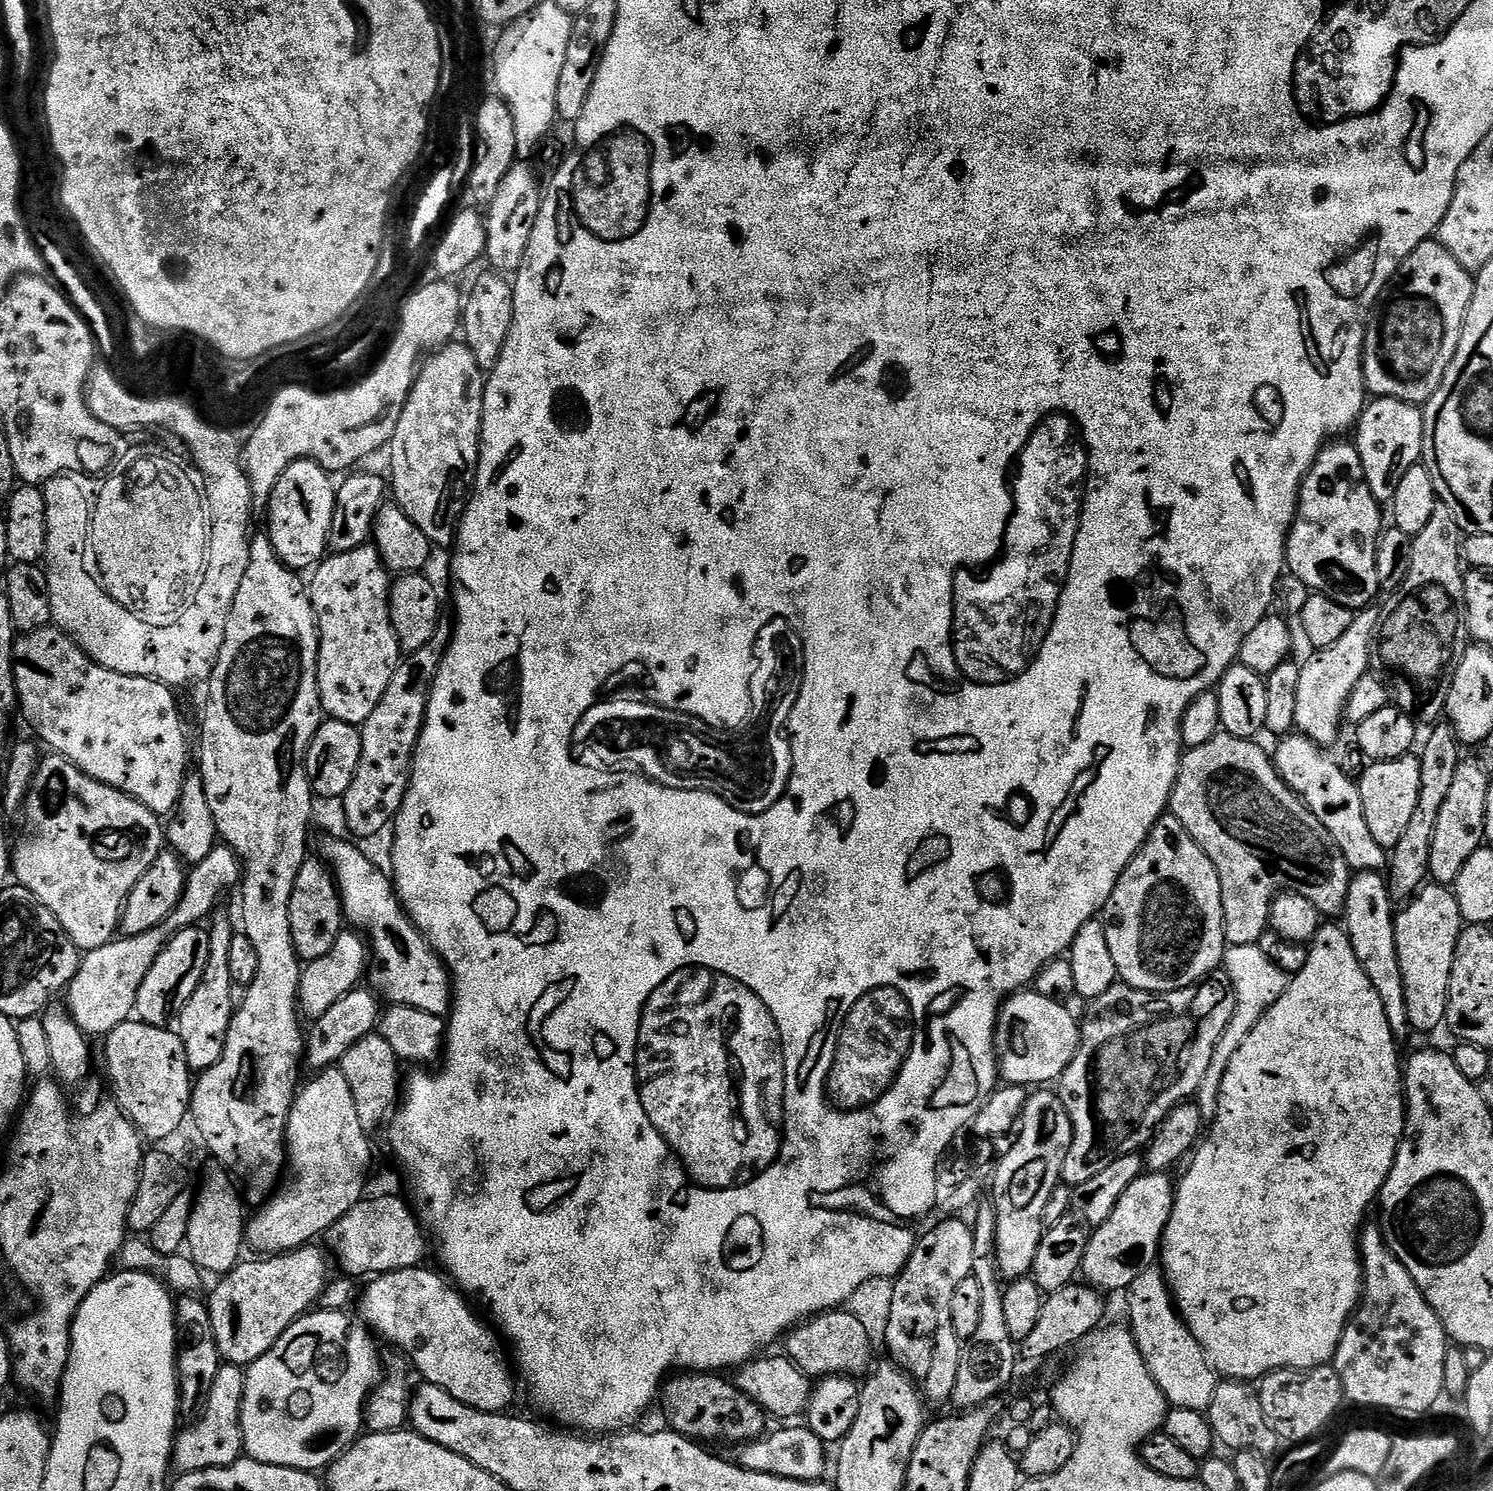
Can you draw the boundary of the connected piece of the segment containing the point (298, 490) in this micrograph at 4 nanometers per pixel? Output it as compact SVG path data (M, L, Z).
M299 460L286 466L286 470L278 478L266 509L266 535L270 538L278 558L288 568L312 570L325 559L329 551L328 535L331 519L334 518L337 492L337 485L332 484L332 480L330 473L313 460Z

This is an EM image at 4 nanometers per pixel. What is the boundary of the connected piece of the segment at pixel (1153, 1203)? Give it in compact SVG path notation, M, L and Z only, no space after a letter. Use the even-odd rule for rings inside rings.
M1145 1171L1130 1186L1122 1198L1118 1198L1118 1206L1114 1206L1114 1214L1106 1218L1106 1222L1095 1225L1089 1235L1086 1254L1082 1254L1080 1276L1091 1287L1101 1293L1123 1293L1142 1274L1142 1270L1153 1267L1160 1254L1160 1240L1164 1237L1166 1222L1170 1222L1172 1207L1176 1201L1176 1184L1168 1172Z

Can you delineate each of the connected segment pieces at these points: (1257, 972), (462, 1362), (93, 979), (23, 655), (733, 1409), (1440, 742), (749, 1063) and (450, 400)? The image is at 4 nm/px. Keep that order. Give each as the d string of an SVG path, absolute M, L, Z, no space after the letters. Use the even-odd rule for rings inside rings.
M1233 944L1224 953L1222 965L1223 975L1232 983L1234 990L1234 1014L1230 1022L1222 1030L1222 1038L1214 1046L1214 1058L1210 1058L1210 1066L1206 1066L1206 1074L1194 1094L1194 1103L1198 1106L1205 1122L1216 1119L1218 1114L1218 1098L1222 1090L1222 1078L1226 1074L1226 1066L1230 1066L1230 1058L1238 1054L1238 1046L1246 1042L1246 1034L1254 1030L1254 1026L1282 998L1290 977L1266 954L1262 954L1259 944Z
M424 1267L381 1272L379 1276L369 1279L365 1283L368 1285L365 1288L363 1285L358 1296L359 1319L367 1324L381 1341L384 1339L386 1343L396 1347L393 1349L403 1353L410 1361L411 1367L415 1371L416 1368L420 1371L419 1379L423 1383L433 1384L446 1390L446 1394L458 1398L458 1402L476 1408L480 1412L500 1414L511 1409L508 1407L516 1400L518 1380L514 1375L509 1353L508 1356L504 1353L505 1345L501 1337L487 1323L484 1325L476 1317L475 1310L468 1305L471 1303L465 1299L451 1279L445 1278L439 1271L438 1273L431 1272L430 1269Z
M217 846L202 858L187 873L184 882L184 893L174 912L164 919L154 930L146 930L146 934L137 936L120 936L112 943L96 948L93 952L84 952L80 961L80 969L68 984L66 1011L72 1021L84 1031L89 1038L107 1037L118 1026L133 1019L136 1010L138 990L142 990L142 982L158 958L158 954L167 946L168 941L176 933L203 925L204 919L216 908L216 903L235 889L242 879L242 865L233 848Z
M55 626L39 628L33 632L21 635L12 646L12 656L16 659L14 678L16 679L16 698L19 711L22 713L22 716L24 712L29 726L52 747L49 749L55 755L65 756L67 760L74 766L82 769L90 778L94 778L111 788L117 788L119 792L125 792L126 795L133 796L135 800L140 800L142 806L146 806L161 818L177 811L184 778L189 775L190 768L188 768L188 736L184 733L184 720L180 717L180 708L176 705L177 693L173 689L169 688L167 684L161 684L158 680L131 676L130 674L118 674L114 670L106 670L102 666L98 666L66 633L61 632Z
M686 1372L672 1374L665 1379L658 1392L658 1408L664 1411L664 1420L673 1432L681 1432L689 1440L703 1442L705 1445L732 1444L731 1446L743 1446L752 1443L768 1435L770 1431L770 1417L758 1402L754 1402L742 1390L738 1390L735 1383L724 1381L725 1377L720 1374L707 1372Z
M1437 723L1424 746L1421 745L1419 758L1421 771L1421 787L1419 790L1417 809L1410 818L1406 831L1402 834L1398 845L1390 850L1389 863L1386 870L1388 892L1393 901L1406 902L1414 897L1427 879L1430 846L1432 845L1434 826L1437 825L1438 813L1446 800L1447 791L1454 782L1454 774L1462 759L1461 745L1450 724Z
M683 968L678 970L676 975L666 978L666 982L662 982L662 986L658 986L658 990L654 990L654 994L650 994L650 998L646 1002L644 1016L640 1020L640 1048L644 1050L648 1048L649 1054L656 1056L656 1061L653 1062L652 1068L654 1071L660 1072L653 1080L648 1080L645 1084L643 1081L639 1085L640 1101L646 1110L646 1118L654 1120L654 1130L658 1130L658 1134L662 1134L662 1138L666 1143L670 1145L677 1143L675 1136L677 1128L684 1135L680 1140L681 1146L684 1148L696 1148L697 1154L700 1155L700 1164L704 1167L704 1172L698 1173L697 1176L695 1173L694 1180L701 1188L722 1188L725 1187L728 1181L731 1181L733 1185L746 1184L753 1179L754 1173L764 1172L779 1158L782 1129L784 1127L784 1047L782 1046L782 1038L780 1037L778 1026L774 1022L770 1010L762 1002L762 998L752 995L738 981L729 976L713 974L703 968L693 968L691 970ZM672 1119L676 1119L676 1128L674 1125L667 1124L664 1121ZM751 1136L753 1136L752 1160L748 1156L740 1156L736 1160L736 1144L740 1148L746 1147Z
M449 342L435 349L421 363L402 418L394 426L391 495L396 495L394 503L437 549L453 547L460 517L476 482L485 379L467 344Z

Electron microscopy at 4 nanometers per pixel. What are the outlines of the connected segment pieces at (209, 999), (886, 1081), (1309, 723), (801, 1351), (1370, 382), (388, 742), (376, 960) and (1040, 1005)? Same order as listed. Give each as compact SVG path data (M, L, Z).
M224 920L218 921L209 929L210 949L206 962L206 970L202 970L202 982L190 994L190 998L178 1013L178 1031L180 1041L186 1050L186 1062L193 1073L205 1072L218 1058L222 1058L222 1050L226 1046L226 1034L230 1030L232 1013L234 1011L230 1002L230 942L234 929Z
M875 988L846 1014L828 1075L828 1099L837 1109L870 1108L892 1090L912 1049L914 1021L908 1000L896 988Z
M1369 606L1353 615L1350 627L1334 646L1317 648L1308 661L1300 664L1298 678L1298 710L1295 731L1308 736L1315 744L1329 746L1340 736L1340 720L1345 719L1348 699L1354 686L1369 675L1372 658L1372 634L1380 621L1380 608Z
M849 1310L821 1312L819 1316L813 1316L812 1319L805 1320L803 1324L793 1328L787 1333L787 1340L788 1359L795 1362L809 1378L825 1376L860 1378L874 1364L874 1359L872 1360L874 1343L869 1338L866 1328L862 1326L862 1322Z
M1439 239L1423 240L1422 243L1404 259L1402 266L1396 271L1395 276L1392 278L1390 290L1385 291L1382 299L1377 303L1364 330L1364 387L1373 397L1385 396L1386 398L1398 398L1402 402L1410 402L1411 404L1421 406L1428 403L1429 398L1434 394L1434 390L1438 390L1438 386L1442 382L1442 378L1446 374L1446 370L1450 366L1454 354L1458 350L1458 342L1462 338L1466 314L1468 313L1470 302L1472 301L1473 287L1473 273L1467 272L1458 262L1458 258L1454 258L1454 254L1450 254L1450 250L1446 250L1441 246Z
M441 619L434 630L434 638L430 638L422 650L414 650L401 659L394 670L394 678L390 678L390 686L386 686L386 694L382 694L382 702L378 702L374 714L359 725L362 758L358 758L358 770L354 782L350 782L350 790L346 790L343 796L346 826L352 836L356 835L357 841L370 838L378 830L391 825L400 812L412 777L412 759L424 725L428 696L452 640L453 627L451 619Z
M344 838L324 841L322 860L331 869L339 888L343 919L363 933L370 949L367 983L385 1001L388 999L389 1005L405 1004L414 1010L426 1010L426 1014L447 1017L452 1010L454 995L448 965L408 917L396 894L392 877L376 868L355 843L347 844L348 840Z
M1034 990L1013 992L1001 1004L996 1017L996 1058L999 1075L1007 1083L1048 1086L1051 1085L1048 1084L1051 1080L1052 1083L1059 1081L1060 1075L1064 1073L1066 1066L1070 1066L1080 1045L1080 1025L1077 1017L1072 1017L1064 1008L1067 1007L1061 1001L1042 998L1042 994L1038 994Z

